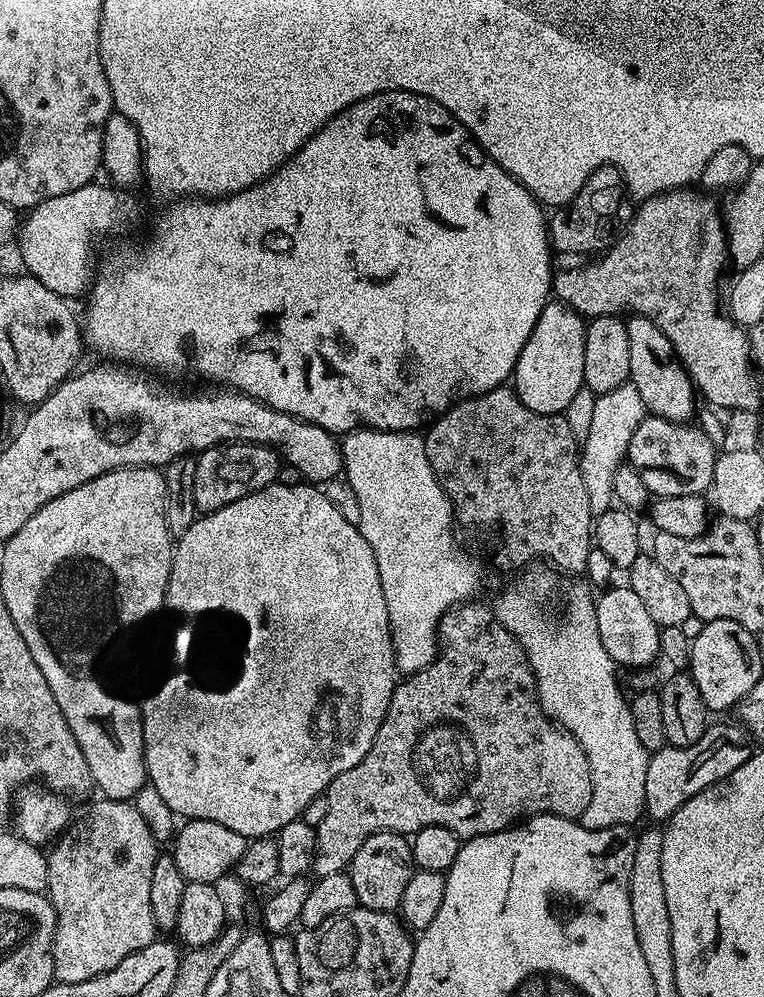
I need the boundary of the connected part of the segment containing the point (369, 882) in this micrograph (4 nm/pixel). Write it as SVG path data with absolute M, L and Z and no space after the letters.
M379 832L366 838L366 842L358 846L358 854L354 854L350 865L357 905L375 912L395 913L399 909L406 882L410 882L413 871L412 846L407 835Z

